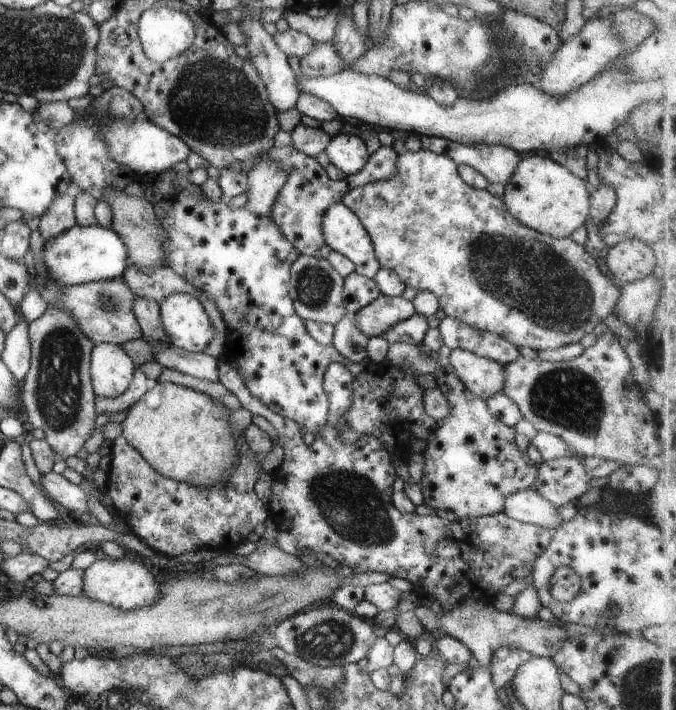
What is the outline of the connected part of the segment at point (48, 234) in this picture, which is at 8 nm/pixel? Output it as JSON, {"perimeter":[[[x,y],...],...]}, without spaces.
{"perimeter":[[[66,192],[50,204],[46,214],[42,214],[38,231],[45,242],[50,243],[50,240],[68,232],[68,229],[76,225],[76,220],[74,220],[75,202],[75,192]]]}

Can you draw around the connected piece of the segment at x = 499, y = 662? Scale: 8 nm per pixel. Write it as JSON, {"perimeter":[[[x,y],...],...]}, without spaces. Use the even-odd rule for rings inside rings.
{"perimeter":[[[503,648],[492,655],[490,661],[490,672],[492,672],[492,682],[494,691],[504,688],[512,676],[516,674],[517,668],[532,660],[533,654],[522,649]]]}

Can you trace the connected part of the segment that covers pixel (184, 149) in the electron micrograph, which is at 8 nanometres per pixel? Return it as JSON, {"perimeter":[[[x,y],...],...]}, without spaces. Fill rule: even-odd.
{"perimeter":[[[142,114],[134,122],[122,122],[112,124],[112,128],[104,131],[104,140],[108,140],[108,156],[116,160],[120,166],[132,170],[136,177],[154,176],[172,169],[174,164],[182,163],[192,152],[190,147],[181,138],[166,132],[164,128],[156,126],[154,122]]]}

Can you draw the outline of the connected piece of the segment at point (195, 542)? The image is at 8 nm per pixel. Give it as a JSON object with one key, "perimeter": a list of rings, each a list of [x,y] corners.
{"perimeter":[[[244,432],[238,446],[242,456],[236,460],[236,468],[232,468],[228,482],[206,490],[162,476],[147,466],[140,452],[120,435],[112,441],[105,493],[112,499],[114,510],[130,532],[156,553],[170,559],[198,550],[232,553],[235,546],[246,543],[248,535],[254,534],[258,524],[264,523],[270,514],[269,505],[254,492],[260,477],[260,464],[250,452]]]}

